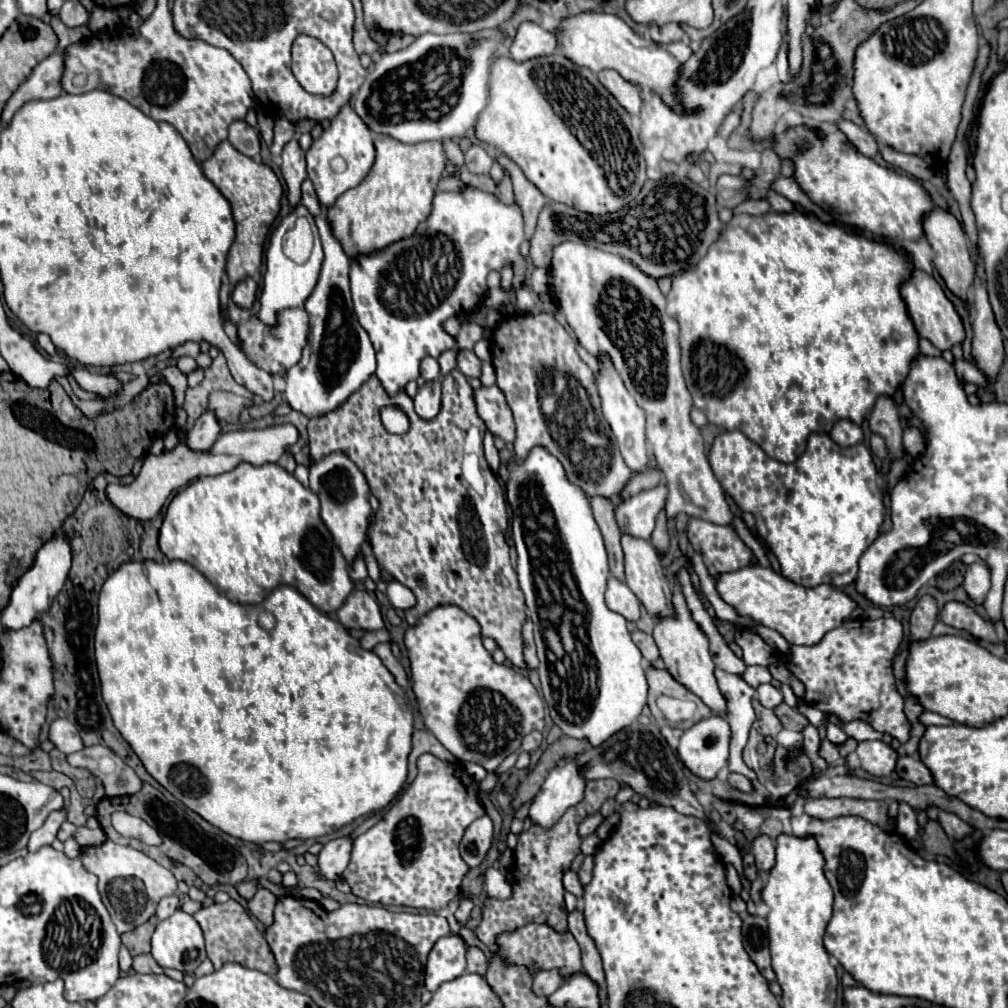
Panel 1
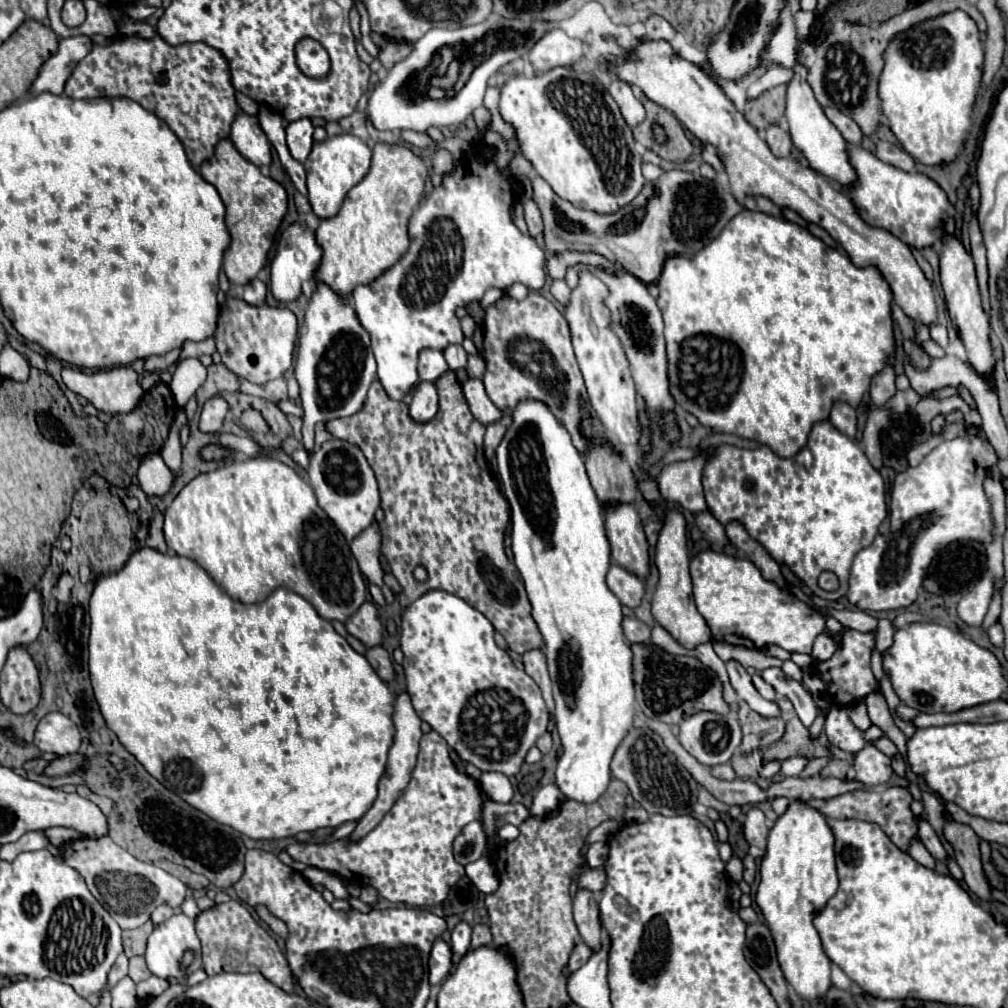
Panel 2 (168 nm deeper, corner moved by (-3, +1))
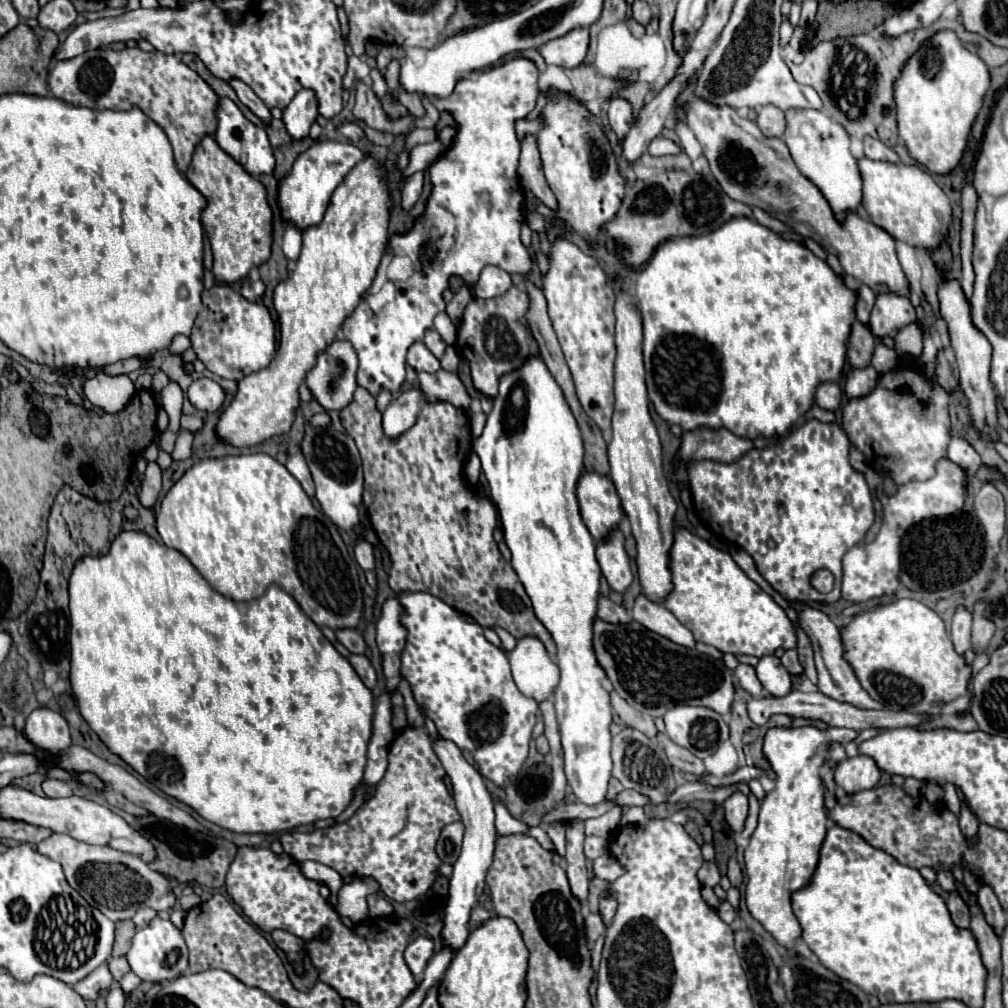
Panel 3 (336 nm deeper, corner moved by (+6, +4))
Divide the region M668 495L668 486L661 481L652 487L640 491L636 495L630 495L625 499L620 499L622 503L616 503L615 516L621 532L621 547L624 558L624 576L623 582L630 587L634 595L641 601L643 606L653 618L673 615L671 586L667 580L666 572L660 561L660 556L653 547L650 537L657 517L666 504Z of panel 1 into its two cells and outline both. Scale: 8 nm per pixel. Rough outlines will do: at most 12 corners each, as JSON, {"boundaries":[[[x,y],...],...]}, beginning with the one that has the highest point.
{"boundaries":[[[668,486],[620,499],[621,534],[650,540]],[[621,534],[623,582],[653,618],[673,615],[651,541]]]}

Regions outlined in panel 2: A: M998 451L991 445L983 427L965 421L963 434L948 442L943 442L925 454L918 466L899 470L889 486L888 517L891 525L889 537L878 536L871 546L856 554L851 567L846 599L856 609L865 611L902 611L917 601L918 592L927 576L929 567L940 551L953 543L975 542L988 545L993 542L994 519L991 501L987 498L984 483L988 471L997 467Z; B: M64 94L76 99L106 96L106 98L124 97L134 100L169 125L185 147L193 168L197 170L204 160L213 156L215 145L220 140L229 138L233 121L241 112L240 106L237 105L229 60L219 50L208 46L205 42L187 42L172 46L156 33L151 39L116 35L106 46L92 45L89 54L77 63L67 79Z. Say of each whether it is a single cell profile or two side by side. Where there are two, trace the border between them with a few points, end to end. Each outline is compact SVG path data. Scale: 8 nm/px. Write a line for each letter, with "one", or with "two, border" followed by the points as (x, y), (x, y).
A: one
B: one

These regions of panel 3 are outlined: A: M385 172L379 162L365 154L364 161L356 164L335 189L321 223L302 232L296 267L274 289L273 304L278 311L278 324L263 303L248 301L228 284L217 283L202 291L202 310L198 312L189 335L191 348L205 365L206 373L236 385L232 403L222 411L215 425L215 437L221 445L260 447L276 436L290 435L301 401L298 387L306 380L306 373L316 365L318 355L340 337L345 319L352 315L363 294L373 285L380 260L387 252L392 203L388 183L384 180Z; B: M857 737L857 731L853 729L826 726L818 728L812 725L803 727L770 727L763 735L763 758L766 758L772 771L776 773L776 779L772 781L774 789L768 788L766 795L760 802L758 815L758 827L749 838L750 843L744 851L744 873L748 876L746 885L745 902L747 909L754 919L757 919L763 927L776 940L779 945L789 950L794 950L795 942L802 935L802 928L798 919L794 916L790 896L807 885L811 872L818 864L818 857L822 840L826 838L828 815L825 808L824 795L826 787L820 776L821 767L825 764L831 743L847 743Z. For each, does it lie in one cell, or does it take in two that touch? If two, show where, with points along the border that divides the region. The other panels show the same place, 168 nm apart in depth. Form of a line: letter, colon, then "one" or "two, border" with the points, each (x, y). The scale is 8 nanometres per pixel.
A: two, border (276, 324), (276, 348), (270, 361), (263, 368), (246, 374), (234, 383)
B: one

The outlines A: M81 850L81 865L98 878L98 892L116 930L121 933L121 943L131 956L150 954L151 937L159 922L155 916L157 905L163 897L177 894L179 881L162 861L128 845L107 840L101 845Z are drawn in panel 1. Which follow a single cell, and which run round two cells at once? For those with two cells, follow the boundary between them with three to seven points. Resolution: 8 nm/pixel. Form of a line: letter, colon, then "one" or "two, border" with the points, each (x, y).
A: two, border (154, 916), (150, 916), (141, 924), (121, 934)

